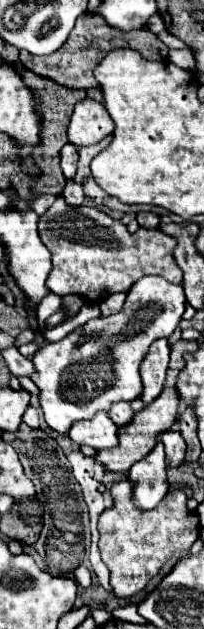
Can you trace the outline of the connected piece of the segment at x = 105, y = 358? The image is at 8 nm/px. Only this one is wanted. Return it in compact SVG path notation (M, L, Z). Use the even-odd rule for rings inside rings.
M144 276L140 278L130 290L124 308L118 314L108 318L94 318L88 320L84 326L70 332L64 340L54 344L44 344L32 358L36 366L36 374L32 376L34 384L40 388L40 406L44 410L44 418L48 426L60 434L68 434L70 426L78 420L94 418L98 410L110 410L114 402L132 402L142 394L142 378L138 374L138 366L146 356L146 350L152 346L154 340L170 336L184 314L184 290L180 284L170 284L160 276ZM82 334L88 338L80 342Z

